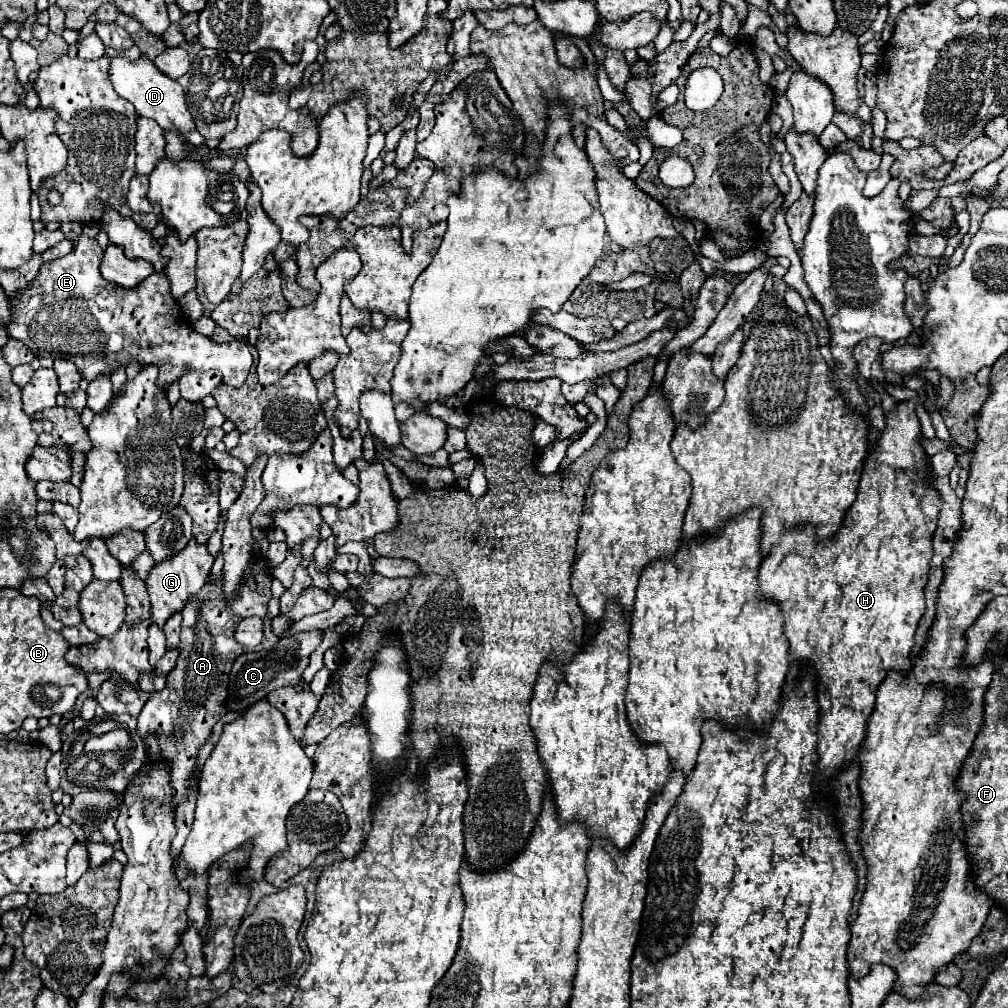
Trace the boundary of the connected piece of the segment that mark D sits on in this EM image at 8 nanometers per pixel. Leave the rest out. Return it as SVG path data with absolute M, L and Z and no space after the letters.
M124 56L110 58L110 80L114 84L114 90L122 98L126 98L128 102L134 104L138 116L152 118L164 130L176 130L178 134L184 134L184 132L190 132L196 128L194 120L188 112L182 86L176 80L162 74L150 58L146 58L146 56L140 56L138 60L128 60Z

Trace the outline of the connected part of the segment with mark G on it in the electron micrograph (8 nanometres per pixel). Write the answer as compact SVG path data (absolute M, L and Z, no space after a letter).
M190 538L188 544L180 552L162 560L160 564L152 566L152 570L148 572L148 578L146 578L146 588L148 588L148 594L150 594L152 622L156 622L162 628L164 622L172 614L180 612L186 606L188 596L192 592L200 592L200 588L206 584L212 562L214 562L214 556L208 552L206 544L200 544L200 542L196 542L196 538Z

